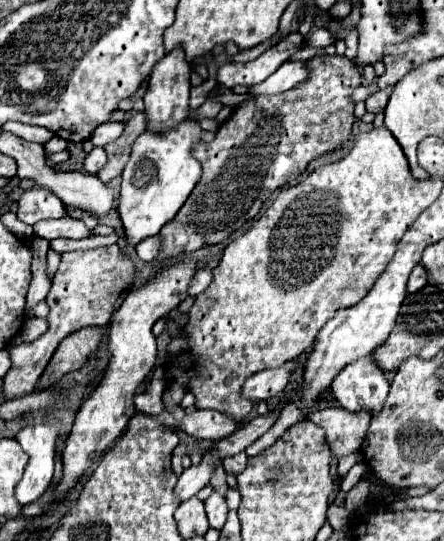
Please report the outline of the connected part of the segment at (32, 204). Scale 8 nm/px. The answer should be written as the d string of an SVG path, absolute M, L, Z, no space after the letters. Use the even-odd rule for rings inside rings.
M35 186L27 192L21 194L17 202L17 218L29 226L33 226L39 220L49 220L49 218L63 218L67 216L67 208L55 194L47 188Z

